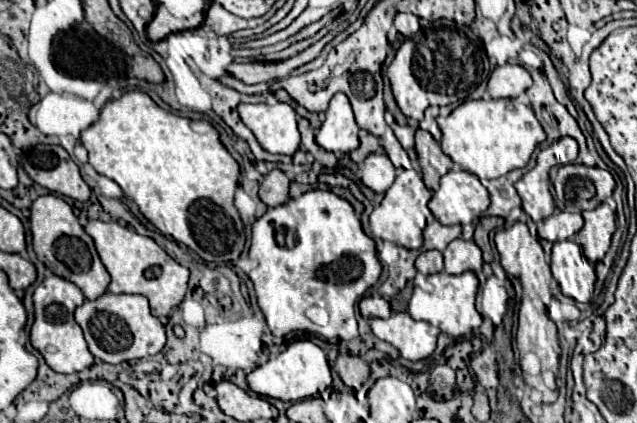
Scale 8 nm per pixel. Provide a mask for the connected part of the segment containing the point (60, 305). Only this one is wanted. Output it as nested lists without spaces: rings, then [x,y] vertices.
[[[48,275],[34,291],[36,319],[30,329],[30,341],[32,341],[32,347],[42,353],[48,367],[54,369],[56,373],[84,371],[84,369],[92,367],[92,363],[94,363],[94,357],[88,351],[88,343],[82,335],[82,329],[74,321],[74,309],[80,303],[84,303],[82,291],[74,283],[70,283],[58,275]]]

